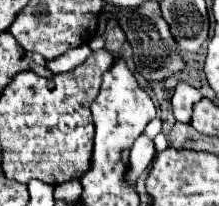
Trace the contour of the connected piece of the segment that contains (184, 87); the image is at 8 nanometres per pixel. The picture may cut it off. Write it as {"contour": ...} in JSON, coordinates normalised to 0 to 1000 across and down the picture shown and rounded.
{"contour":[[[822,393],[795,432],[795,461],[785,461],[785,529],[795,529],[804,587],[858,597],[868,558],[877,558],[877,510],[913,481],[922,481],[922,461],[913,461],[904,432],[886,432],[877,413]]]}

